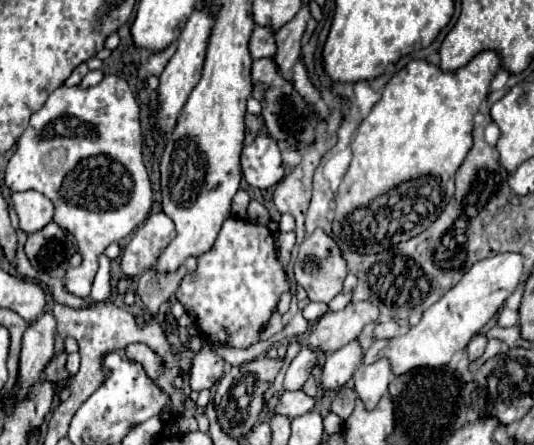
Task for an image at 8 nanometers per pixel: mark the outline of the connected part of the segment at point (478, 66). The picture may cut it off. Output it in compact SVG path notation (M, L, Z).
M487 50L455 72L443 72L425 60L411 60L405 70L399 70L387 82L381 100L359 124L351 142L353 158L337 188L333 232L341 232L341 220L345 220L353 208L365 208L373 196L389 192L389 188L395 188L401 180L425 176L425 172L433 172L433 176L445 180L445 196L451 200L455 190L453 176L471 148L473 116L487 98L497 68L497 52Z

